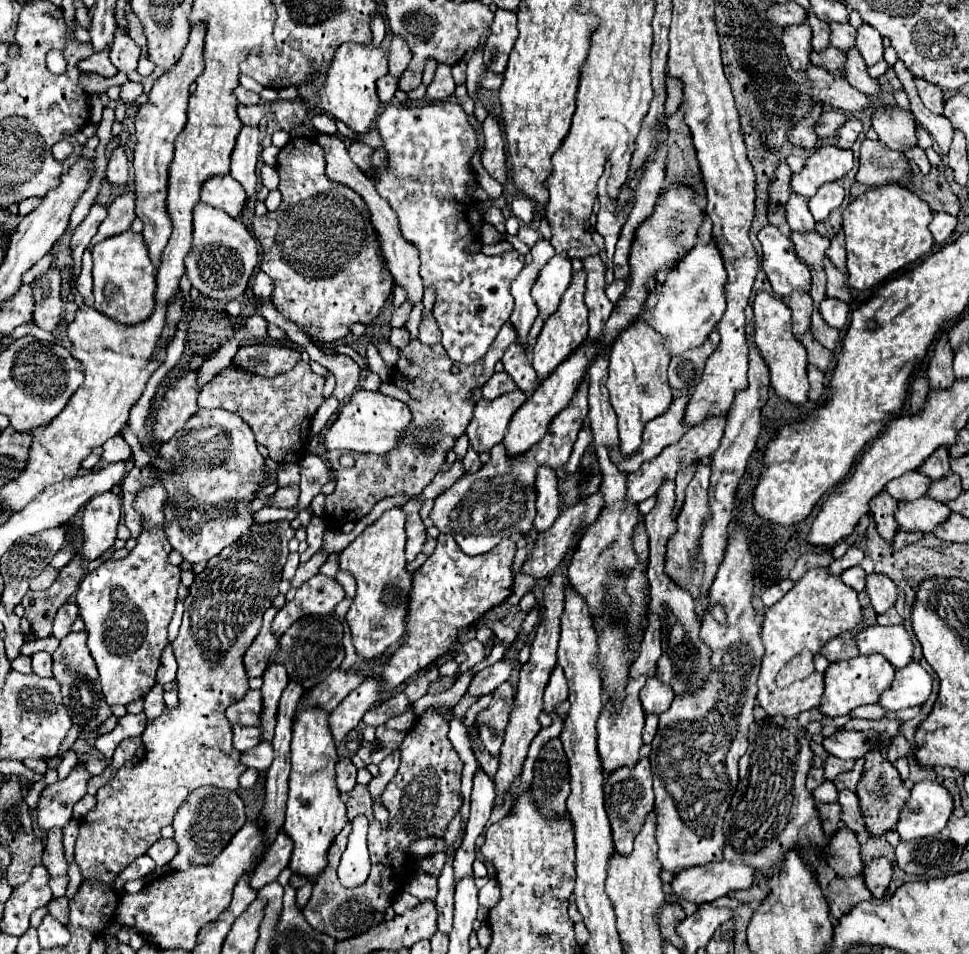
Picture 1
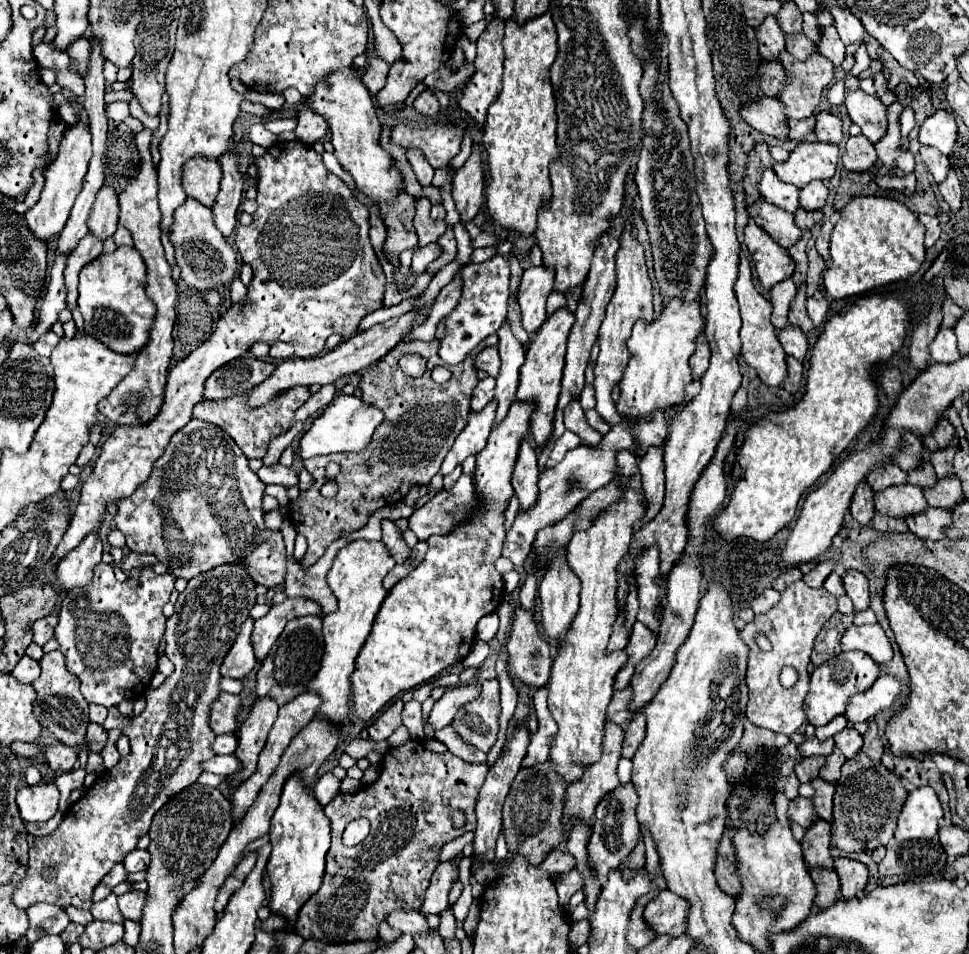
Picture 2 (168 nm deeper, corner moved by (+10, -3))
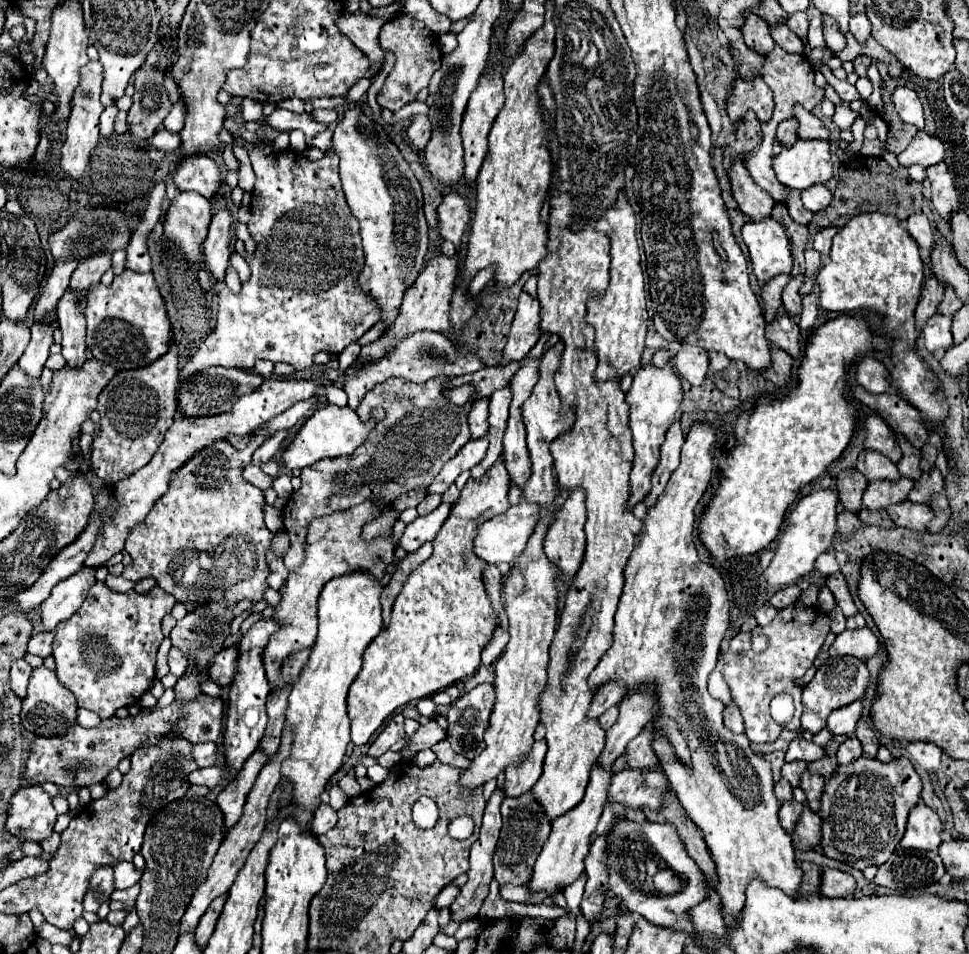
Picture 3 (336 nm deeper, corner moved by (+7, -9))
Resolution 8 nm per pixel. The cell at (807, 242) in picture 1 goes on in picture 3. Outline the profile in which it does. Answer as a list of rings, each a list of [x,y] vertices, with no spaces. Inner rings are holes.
[[[734,161],[730,171],[730,181],[734,199],[738,201],[742,213],[746,213],[752,221],[762,221],[772,217],[772,209],[776,205],[774,199],[752,181],[742,161]]]

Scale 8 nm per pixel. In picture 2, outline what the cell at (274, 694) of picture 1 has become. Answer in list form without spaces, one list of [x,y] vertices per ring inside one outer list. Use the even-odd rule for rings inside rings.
[[[255,699],[251,713],[247,715],[247,721],[241,725],[239,731],[239,745],[235,757],[241,761],[241,771],[229,779],[231,791],[237,789],[257,769],[257,759],[277,719],[277,709],[279,707],[277,703],[273,703],[273,699]]]

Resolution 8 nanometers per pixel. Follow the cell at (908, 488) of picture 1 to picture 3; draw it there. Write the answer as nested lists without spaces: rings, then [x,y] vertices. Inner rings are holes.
[[[864,449],[864,451],[860,453],[856,469],[858,469],[870,483],[872,483],[872,481],[884,481],[884,479],[888,479],[888,481],[898,481],[898,479],[900,479],[900,473],[898,473],[896,465],[894,465],[888,457],[880,455],[880,453],[876,453],[876,451],[870,451],[870,449]]]

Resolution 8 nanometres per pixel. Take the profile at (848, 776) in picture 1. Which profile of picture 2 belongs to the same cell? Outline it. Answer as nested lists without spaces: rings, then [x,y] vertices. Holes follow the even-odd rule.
[[[835,747],[833,753],[827,757],[827,763],[821,767],[819,777],[825,779],[825,781],[829,781],[829,783],[835,783],[835,781],[839,779],[839,775],[841,775],[841,765],[843,765],[843,763],[845,763],[845,757],[843,757],[843,753]]]

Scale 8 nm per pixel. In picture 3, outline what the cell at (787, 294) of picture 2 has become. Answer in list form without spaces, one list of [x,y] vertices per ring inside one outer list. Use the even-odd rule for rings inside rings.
[[[776,275],[772,281],[768,281],[762,287],[762,299],[764,299],[764,315],[766,321],[772,323],[776,319],[778,309],[782,307],[782,291],[788,285],[790,275]]]

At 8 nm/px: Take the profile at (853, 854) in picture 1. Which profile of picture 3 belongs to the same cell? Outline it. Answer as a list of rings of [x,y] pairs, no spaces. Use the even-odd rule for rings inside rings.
[[[804,807],[802,815],[796,823],[796,829],[792,833],[794,849],[810,851],[816,845],[820,845],[820,823],[822,823],[822,819],[816,813],[812,813],[808,807]]]

